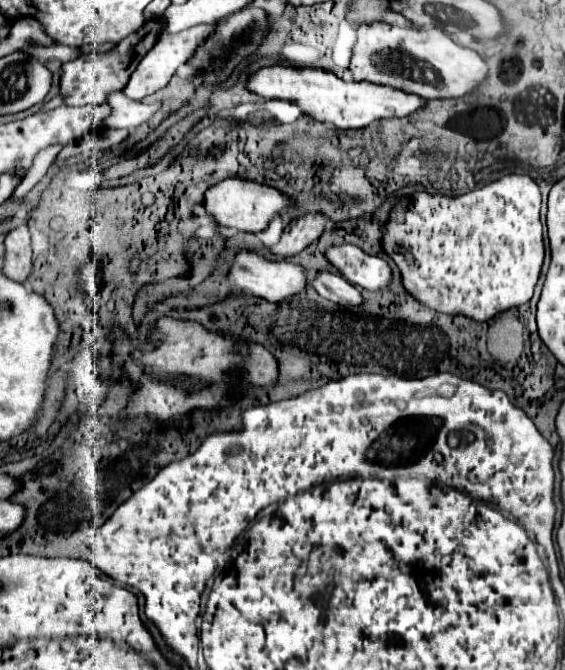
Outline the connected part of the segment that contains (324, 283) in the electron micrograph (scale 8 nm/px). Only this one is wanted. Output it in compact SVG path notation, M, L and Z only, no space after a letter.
M319 272L313 280L311 286L319 292L319 296L339 304L339 306L355 306L359 302L363 302L363 296L339 274L333 272Z

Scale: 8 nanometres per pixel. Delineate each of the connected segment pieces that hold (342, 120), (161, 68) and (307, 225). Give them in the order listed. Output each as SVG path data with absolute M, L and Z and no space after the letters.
M265 66L249 76L245 88L265 100L285 100L299 110L323 124L333 124L335 128L363 128L381 118L407 116L423 108L423 100L415 94L395 90L391 86L377 86L371 82L345 82L333 72L323 68L293 68L293 66Z
M219 22L209 24L209 26L201 26L201 24L199 24L199 26L193 26L193 28L183 30L183 32L177 32L177 34L161 34L161 38L159 38L157 44L153 46L153 50L141 60L139 68L135 70L135 74L131 76L131 80L129 80L129 84L127 84L127 90L123 90L123 92L125 92L127 96L131 96L133 100L143 100L145 96L149 96L149 94L153 94L153 92L165 88L165 86L169 84L169 80L173 78L173 74L175 74L185 62L189 62L189 58L195 54L195 50L199 48L199 44L213 34L213 30L217 28L217 24L219 24Z
M317 212L317 214L305 214L297 220L291 220L289 226L283 230L281 240L277 244L273 244L273 254L283 254L283 256L291 256L301 252L307 244L311 244L313 240L317 240L327 224L327 216Z

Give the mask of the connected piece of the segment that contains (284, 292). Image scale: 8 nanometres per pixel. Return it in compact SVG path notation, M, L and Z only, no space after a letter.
M241 250L233 258L233 266L227 272L227 280L241 288L243 292L269 300L269 302L281 302L283 298L301 294L305 290L305 272L301 266L295 266L291 262L277 262L277 260L265 260L261 254L253 250Z

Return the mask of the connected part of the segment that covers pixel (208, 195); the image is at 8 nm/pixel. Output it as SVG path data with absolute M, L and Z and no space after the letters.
M227 178L211 186L205 192L205 202L203 202L203 208L217 220L217 224L235 228L241 232L263 232L267 224L271 222L271 216L281 214L285 206L291 206L291 200L279 190L259 184L259 182L241 180L241 178Z

